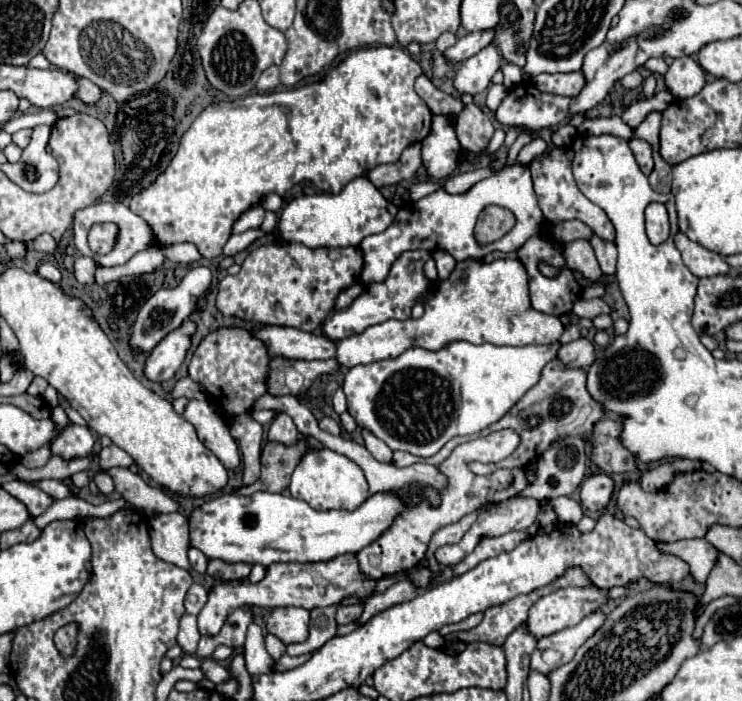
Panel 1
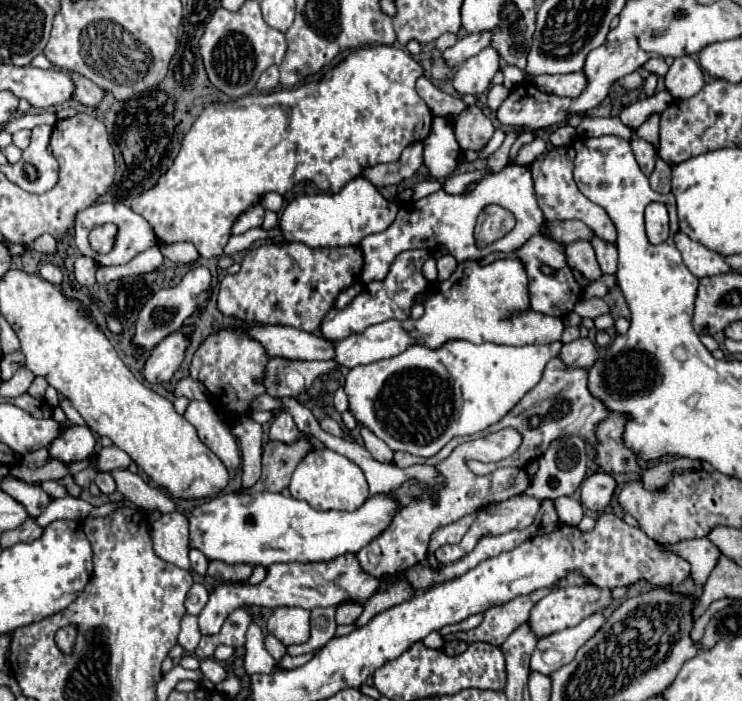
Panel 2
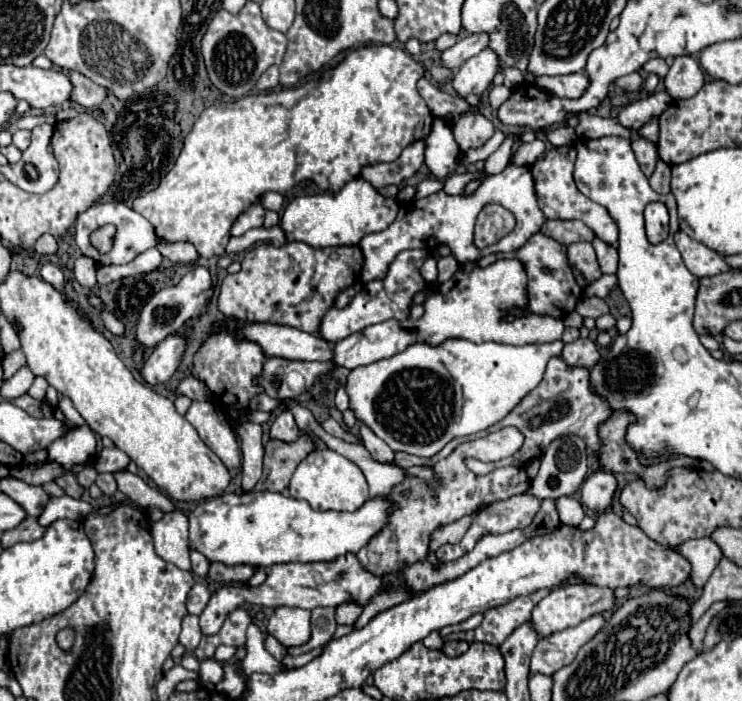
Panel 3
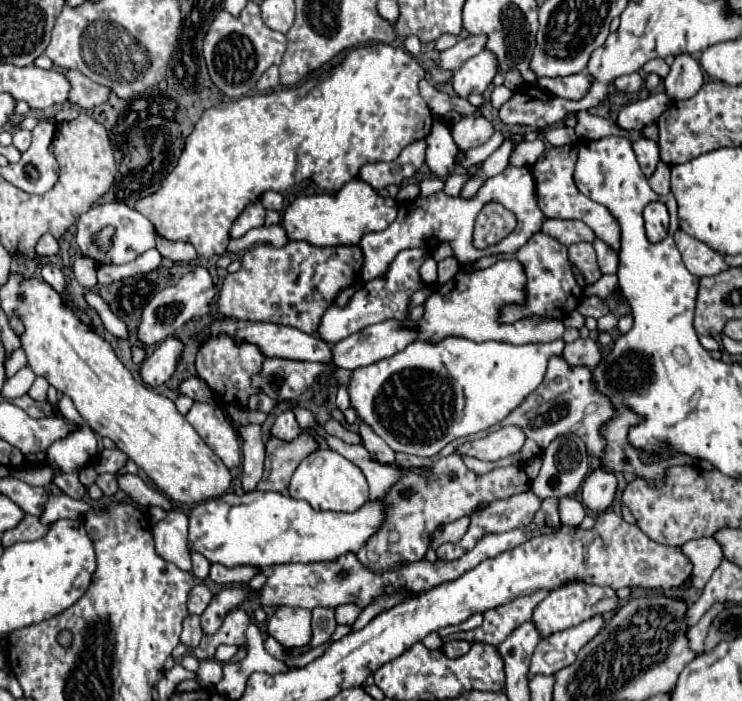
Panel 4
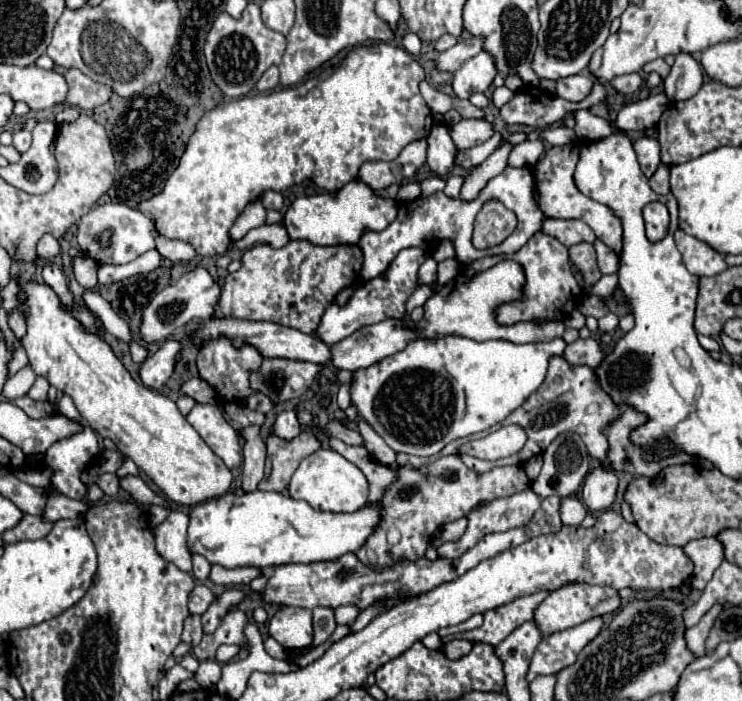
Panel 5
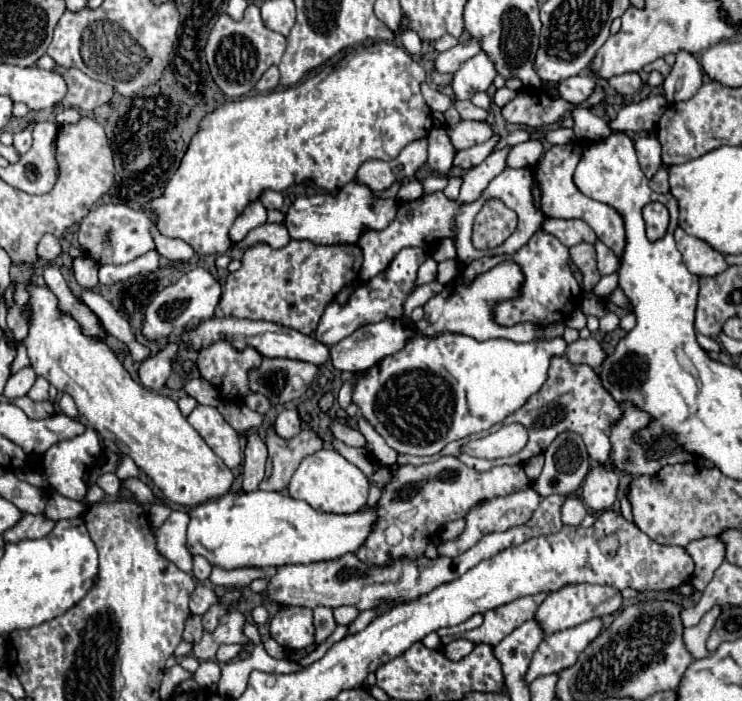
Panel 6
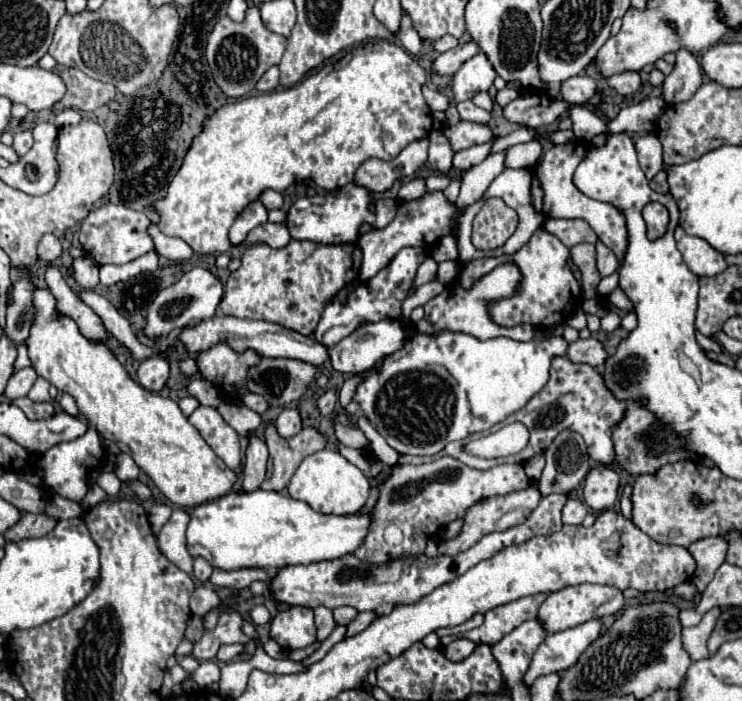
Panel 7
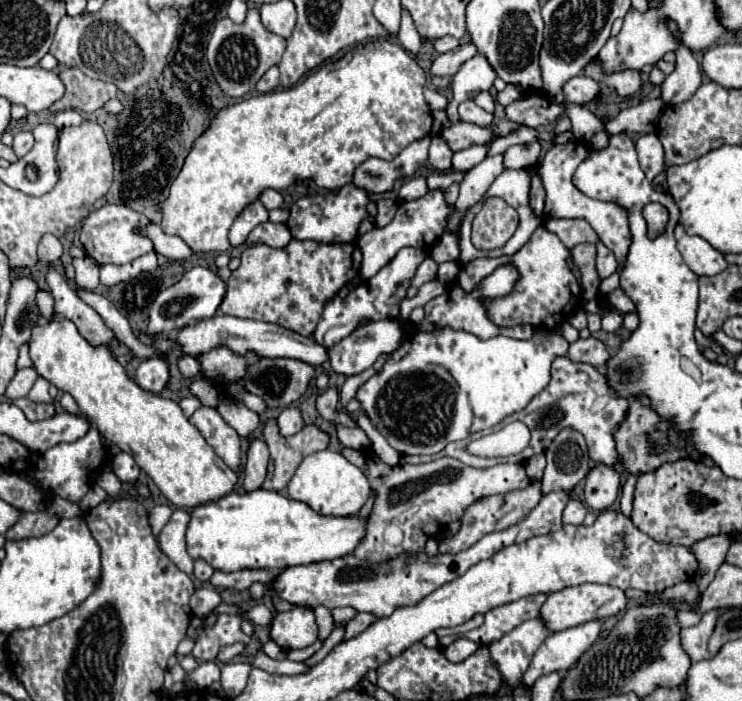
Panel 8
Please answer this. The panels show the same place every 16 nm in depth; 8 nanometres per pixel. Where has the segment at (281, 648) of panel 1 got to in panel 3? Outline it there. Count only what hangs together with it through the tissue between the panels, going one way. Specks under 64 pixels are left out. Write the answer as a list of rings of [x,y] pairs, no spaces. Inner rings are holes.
[[[268,636],[264,644],[266,644],[266,650],[268,650],[276,660],[282,660],[282,658],[288,654],[288,652],[286,652],[286,648],[284,648],[284,646],[274,638],[274,636]]]

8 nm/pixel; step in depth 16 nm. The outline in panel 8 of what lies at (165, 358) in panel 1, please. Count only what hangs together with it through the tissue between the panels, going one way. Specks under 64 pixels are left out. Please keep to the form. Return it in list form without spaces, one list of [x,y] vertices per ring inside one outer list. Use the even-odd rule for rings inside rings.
[[[162,358],[142,360],[142,364],[136,370],[134,380],[142,390],[150,394],[160,394],[168,382],[168,364],[164,364]]]

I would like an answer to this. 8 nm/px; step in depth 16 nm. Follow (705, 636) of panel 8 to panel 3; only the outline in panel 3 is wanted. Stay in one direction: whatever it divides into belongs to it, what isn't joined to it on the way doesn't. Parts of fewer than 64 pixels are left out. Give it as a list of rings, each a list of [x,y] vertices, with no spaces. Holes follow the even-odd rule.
[[[714,602],[714,604],[706,610],[706,614],[690,628],[688,638],[692,640],[692,648],[696,648],[696,652],[702,652],[702,650],[704,650],[704,636],[706,636],[708,624],[710,624],[710,620],[716,616],[716,612],[720,612],[724,606],[726,606],[726,602]]]

